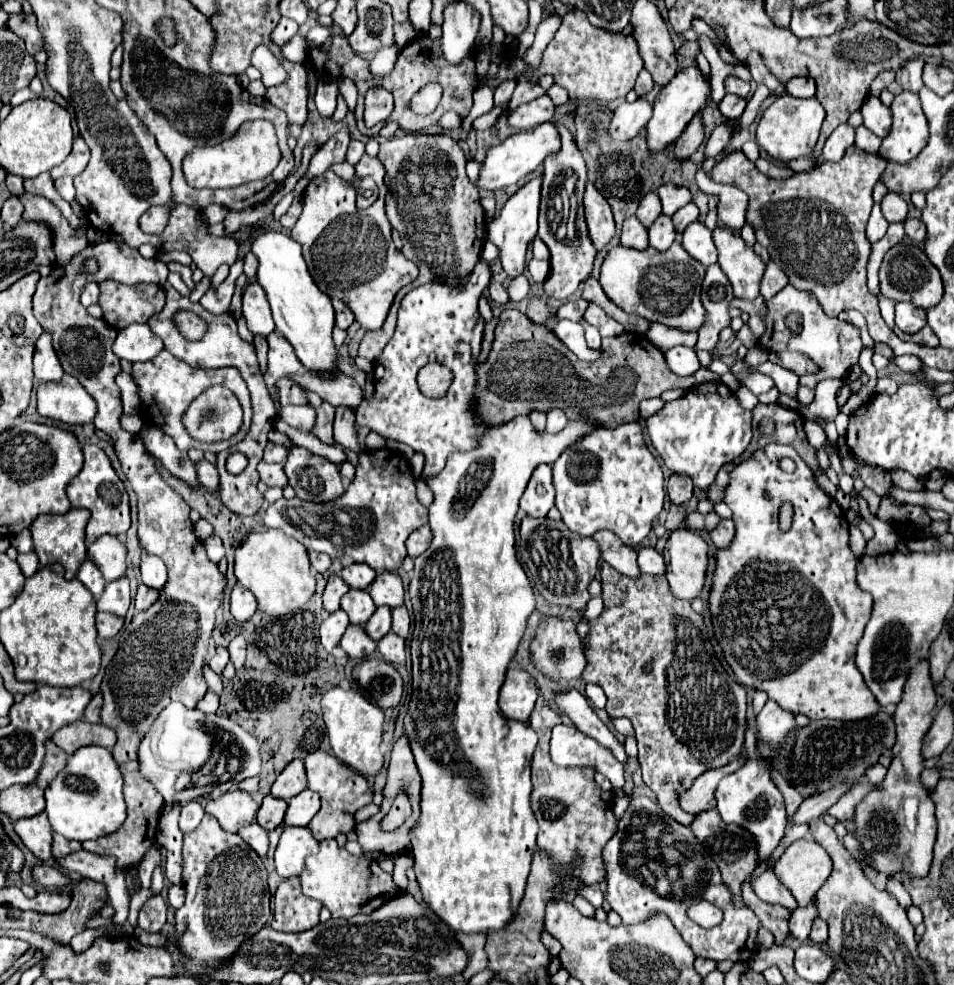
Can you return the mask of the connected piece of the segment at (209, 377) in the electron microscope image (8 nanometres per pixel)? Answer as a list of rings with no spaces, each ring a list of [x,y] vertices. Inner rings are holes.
[[[162,351],[158,357],[154,357],[152,361],[146,361],[146,363],[132,363],[132,381],[136,383],[138,387],[138,397],[140,397],[140,417],[146,421],[146,423],[152,423],[156,425],[158,429],[162,429],[164,433],[168,433],[176,447],[180,451],[190,451],[190,449],[200,449],[200,451],[210,451],[210,453],[220,453],[224,449],[230,449],[234,445],[238,445],[248,429],[250,429],[250,423],[252,423],[252,405],[250,405],[250,393],[244,385],[244,379],[240,377],[240,373],[232,367],[220,367],[220,369],[194,369],[190,367],[188,363],[176,359],[174,355],[170,355],[168,351]],[[212,383],[216,385],[224,385],[228,387],[240,401],[242,409],[244,409],[244,421],[242,421],[242,427],[240,431],[228,439],[228,441],[220,441],[220,443],[200,443],[200,441],[194,441],[186,429],[182,427],[180,423],[180,417],[184,413],[184,409],[190,405],[190,401],[194,397],[198,397],[206,387],[210,387]]]

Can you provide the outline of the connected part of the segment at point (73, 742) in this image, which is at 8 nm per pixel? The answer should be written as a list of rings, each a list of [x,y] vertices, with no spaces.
[[[78,721],[72,723],[60,731],[54,733],[52,741],[64,749],[68,755],[72,755],[76,749],[80,747],[88,747],[88,745],[100,745],[106,749],[112,749],[116,743],[116,735],[112,729],[108,729],[102,723],[86,723],[86,721]]]

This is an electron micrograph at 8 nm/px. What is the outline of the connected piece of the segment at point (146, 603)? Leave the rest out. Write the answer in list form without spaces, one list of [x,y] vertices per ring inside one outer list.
[[[140,583],[140,585],[138,585],[138,591],[136,591],[134,607],[136,607],[136,611],[144,611],[144,609],[148,609],[156,599],[158,599],[158,593],[152,591],[152,589],[148,589],[148,585]]]

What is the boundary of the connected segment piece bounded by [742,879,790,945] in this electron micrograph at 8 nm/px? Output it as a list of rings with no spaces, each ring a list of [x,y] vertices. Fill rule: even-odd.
[[[752,879],[744,881],[742,899],[756,913],[762,927],[766,927],[776,937],[776,945],[780,945],[788,937],[788,917],[790,917],[790,913],[782,905],[772,905],[772,903],[760,901],[756,897],[754,889],[752,889]]]

